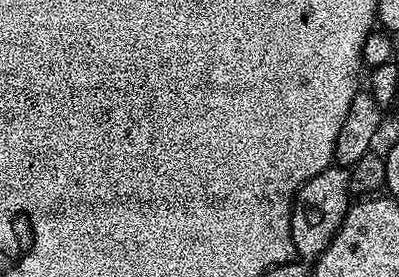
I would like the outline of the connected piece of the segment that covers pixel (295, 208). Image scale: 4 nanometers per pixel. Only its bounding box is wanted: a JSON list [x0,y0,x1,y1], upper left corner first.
[291,164,351,259]

